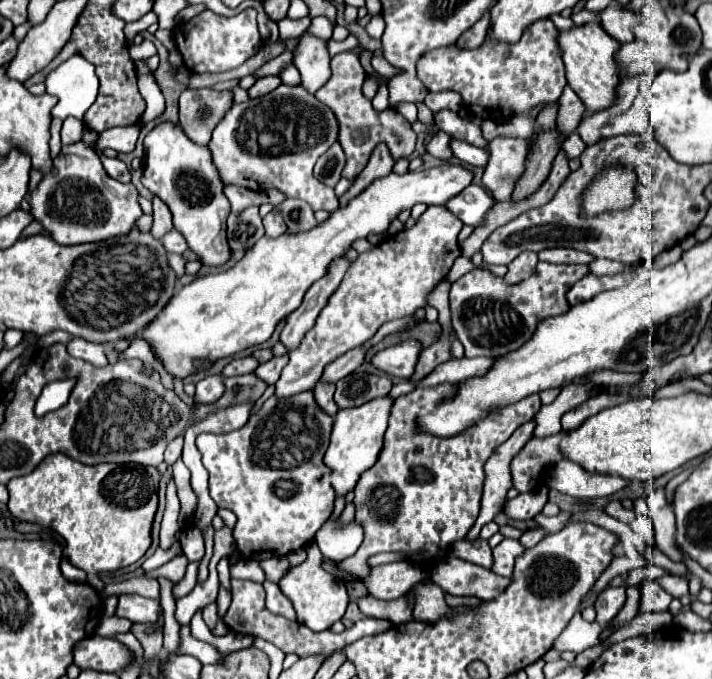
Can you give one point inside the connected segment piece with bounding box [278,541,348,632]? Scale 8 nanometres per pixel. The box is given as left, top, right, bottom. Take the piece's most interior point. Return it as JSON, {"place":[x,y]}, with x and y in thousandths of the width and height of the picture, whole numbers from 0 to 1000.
{"place":[448,882]}

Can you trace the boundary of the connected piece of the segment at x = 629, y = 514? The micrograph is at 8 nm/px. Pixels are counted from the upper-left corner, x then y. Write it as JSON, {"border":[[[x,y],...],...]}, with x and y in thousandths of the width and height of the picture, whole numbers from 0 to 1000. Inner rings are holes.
{"border":[[[857,736],[851,745],[848,745],[848,754],[857,757],[860,763],[868,763],[874,769],[885,769],[890,763],[890,754],[888,751],[879,751],[868,736]]]}

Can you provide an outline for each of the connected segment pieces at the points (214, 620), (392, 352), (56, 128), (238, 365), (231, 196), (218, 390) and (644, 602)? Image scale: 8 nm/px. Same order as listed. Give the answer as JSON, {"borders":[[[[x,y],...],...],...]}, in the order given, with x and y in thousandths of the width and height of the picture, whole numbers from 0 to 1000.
{"borders":[[[[303,887],[292,890],[292,892],[284,898],[284,904],[287,904],[287,916],[289,916],[289,922],[292,922],[295,928],[301,928],[303,919],[306,919],[306,892],[303,892]]],[[[570,501],[570,504],[562,504],[556,510],[548,510],[548,513],[539,513],[539,515],[528,518],[520,527],[520,536],[528,539],[531,545],[548,551],[548,554],[573,560],[581,548],[590,515],[593,513],[584,501]]],[[[73,177],[73,183],[70,183],[70,224],[73,224],[73,230],[79,230],[81,224],[84,224],[84,189],[87,189],[87,180],[81,180],[81,177]]],[[[346,524],[346,527],[329,527],[326,533],[320,533],[312,545],[312,554],[320,557],[320,554],[334,554],[334,551],[351,551],[362,542],[362,533],[354,527],[354,524]]],[[[317,274],[315,277],[317,292],[326,300],[326,312],[340,312],[348,303],[365,303],[371,297],[379,300],[390,300],[399,295],[399,286],[390,286],[390,280],[376,280],[376,283],[354,283],[346,277],[334,277],[334,274]]],[[[306,551],[289,554],[281,563],[275,563],[272,592],[278,592],[278,595],[284,595],[284,592],[301,592],[306,583],[312,583],[312,577],[315,577],[312,554],[306,554]]],[[[904,854],[902,857],[902,884],[899,884],[899,901],[935,901],[947,878],[935,875],[921,854]]]]}

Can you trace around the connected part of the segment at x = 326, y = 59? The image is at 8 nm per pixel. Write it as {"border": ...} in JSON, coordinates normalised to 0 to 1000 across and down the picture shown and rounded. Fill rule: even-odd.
{"border":[[[427,53],[413,71],[413,97],[424,109],[424,127],[441,138],[463,118],[463,82],[458,62],[441,53]]]}

